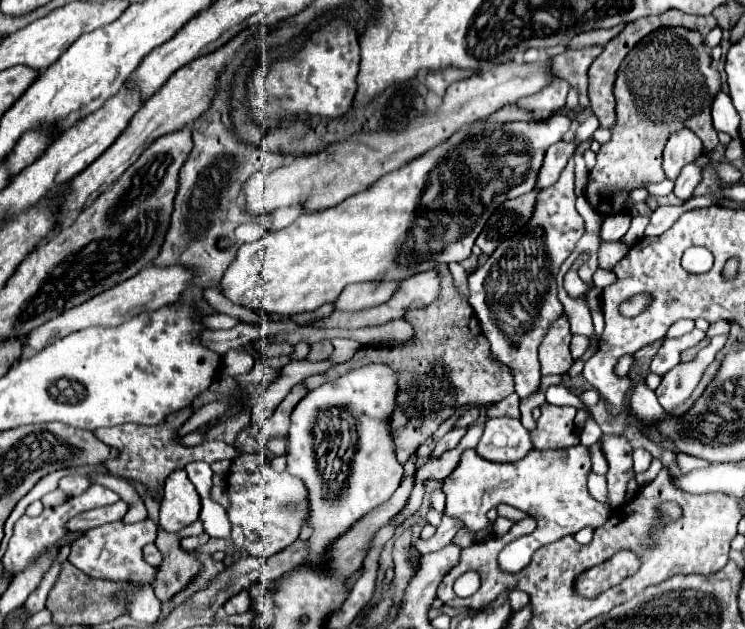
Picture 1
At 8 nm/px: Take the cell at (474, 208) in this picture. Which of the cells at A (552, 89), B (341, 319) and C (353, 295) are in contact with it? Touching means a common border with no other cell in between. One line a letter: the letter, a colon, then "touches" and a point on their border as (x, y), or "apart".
A: touches (545, 119)
B: touches (418, 273)
C: touches (365, 282)

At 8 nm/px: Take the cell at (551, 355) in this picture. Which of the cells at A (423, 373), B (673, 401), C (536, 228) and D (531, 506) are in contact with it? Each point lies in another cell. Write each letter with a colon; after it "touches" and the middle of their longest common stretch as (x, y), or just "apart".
A: apart
B: apart
C: touches (541, 341)
D: apart

